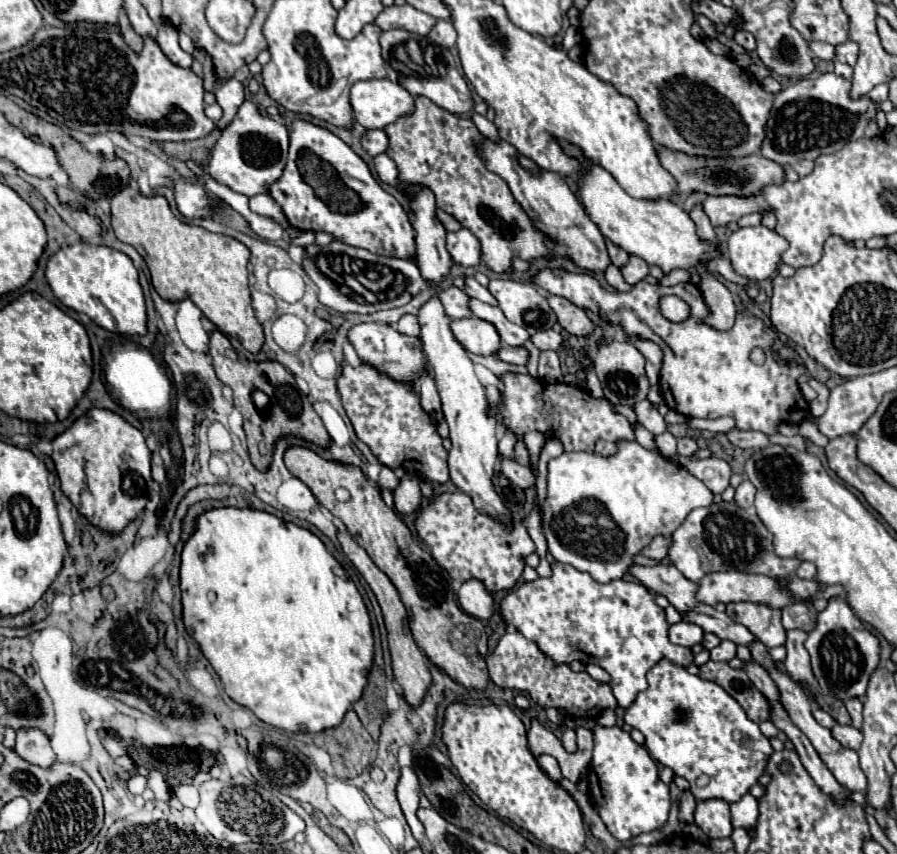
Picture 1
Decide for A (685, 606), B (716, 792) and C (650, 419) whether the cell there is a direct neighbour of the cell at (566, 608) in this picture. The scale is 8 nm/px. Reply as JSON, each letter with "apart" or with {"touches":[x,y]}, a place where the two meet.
{"A":{"touches":[643,585]},"B":{"touches":[649,670]},"C":"apart"}

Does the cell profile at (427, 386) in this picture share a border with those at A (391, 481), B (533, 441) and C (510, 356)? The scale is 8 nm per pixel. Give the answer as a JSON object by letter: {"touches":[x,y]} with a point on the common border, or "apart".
{"A":"apart","B":"apart","C":"apart"}

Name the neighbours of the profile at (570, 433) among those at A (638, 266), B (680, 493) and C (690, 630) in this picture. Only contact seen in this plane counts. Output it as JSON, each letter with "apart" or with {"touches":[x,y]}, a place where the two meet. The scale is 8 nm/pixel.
{"A":"apart","B":{"touches":[579,451]},"C":"apart"}

